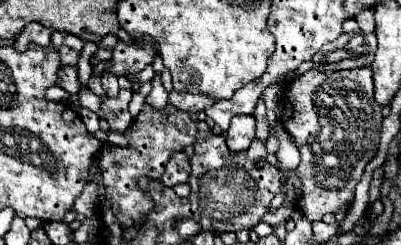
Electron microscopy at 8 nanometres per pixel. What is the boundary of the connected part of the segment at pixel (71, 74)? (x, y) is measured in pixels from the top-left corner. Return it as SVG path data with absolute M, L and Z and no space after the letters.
M61 66L57 86L65 88L69 94L77 94L79 88L81 88L79 86L79 76L77 76L77 66Z

